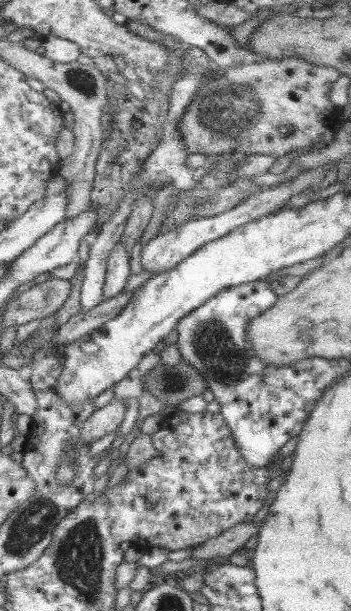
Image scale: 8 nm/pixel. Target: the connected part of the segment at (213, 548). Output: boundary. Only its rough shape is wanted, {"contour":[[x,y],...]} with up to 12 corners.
{"contour":[[242,522],[192,549],[198,560],[231,557],[262,522]]}

